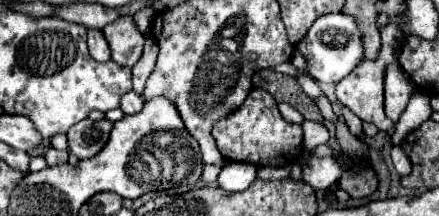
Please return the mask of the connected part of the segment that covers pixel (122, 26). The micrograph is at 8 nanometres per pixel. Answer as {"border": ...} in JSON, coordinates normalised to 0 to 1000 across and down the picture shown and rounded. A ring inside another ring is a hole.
{"border":[[[273,74],[269,93],[251,102],[232,130],[237,176],[255,231],[255,278],[273,306],[305,306],[323,259],[328,167],[310,130],[301,74]]]}

